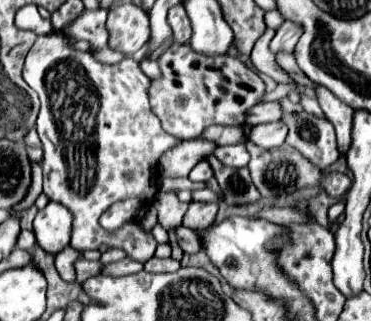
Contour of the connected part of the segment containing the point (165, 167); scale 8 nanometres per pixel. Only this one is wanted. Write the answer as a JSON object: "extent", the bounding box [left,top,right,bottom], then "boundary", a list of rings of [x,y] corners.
{"extent":[157,137,217,177],"boundary":[[[203,137],[191,141],[179,141],[175,147],[167,149],[161,155],[157,171],[163,177],[187,177],[189,171],[195,167],[195,163],[211,155],[215,149],[217,145]]]}

